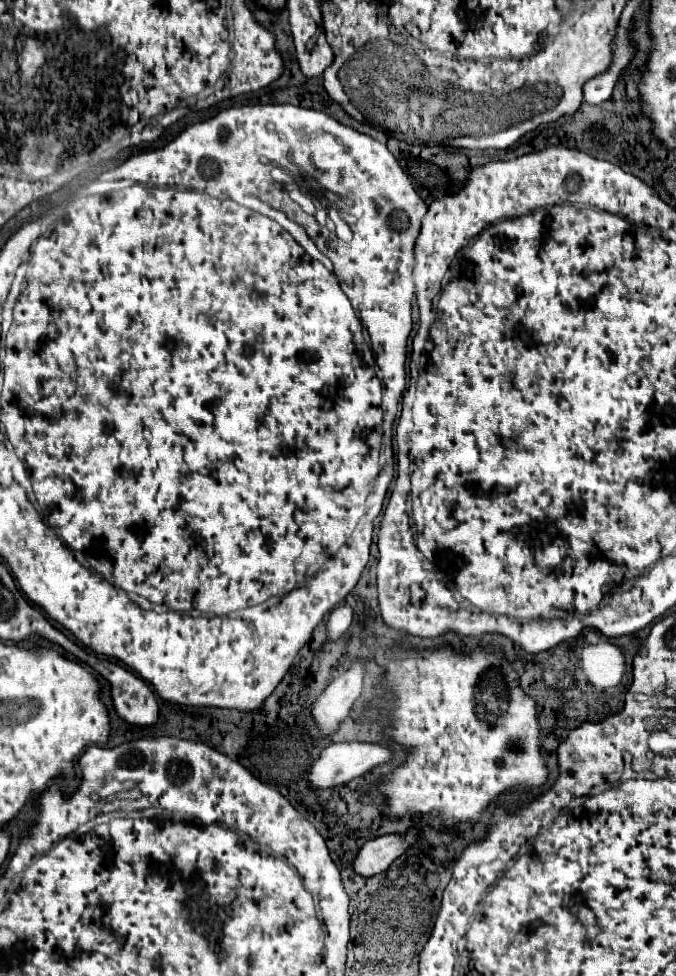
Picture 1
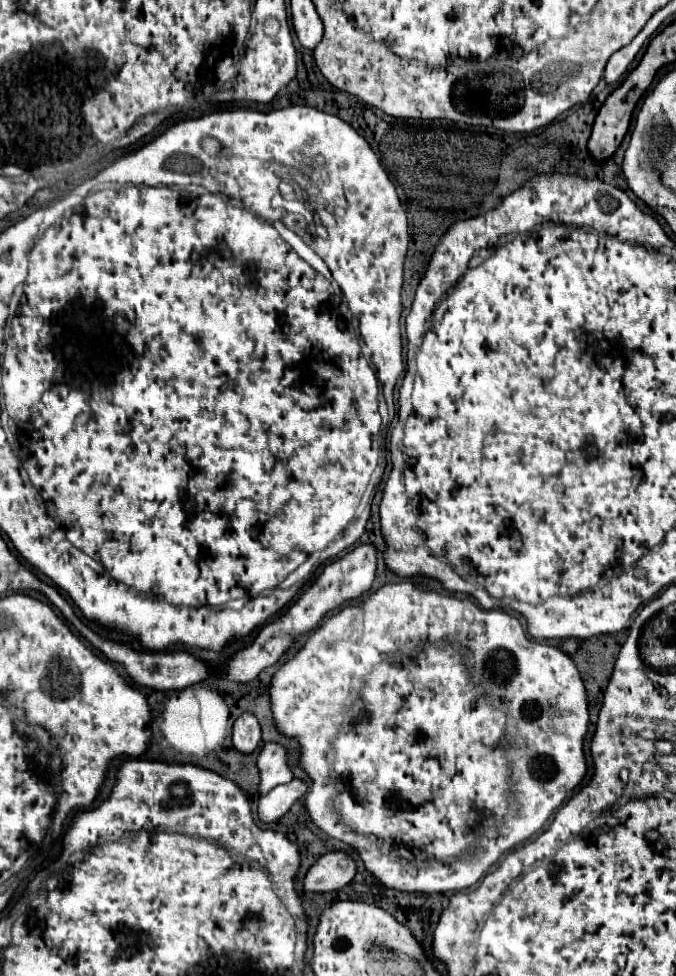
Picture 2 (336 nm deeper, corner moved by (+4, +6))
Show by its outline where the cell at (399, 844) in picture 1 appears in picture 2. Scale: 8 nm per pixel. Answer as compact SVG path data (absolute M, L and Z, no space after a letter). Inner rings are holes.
M336 850L320 856L304 878L304 888L312 892L332 892L344 888L356 876L356 862L350 854Z

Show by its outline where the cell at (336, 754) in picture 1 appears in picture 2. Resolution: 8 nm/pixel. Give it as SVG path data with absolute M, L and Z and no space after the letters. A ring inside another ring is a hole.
M294 778L288 784L274 786L268 794L260 796L258 818L266 824L280 820L296 800L300 800L308 792L308 784L302 778Z

